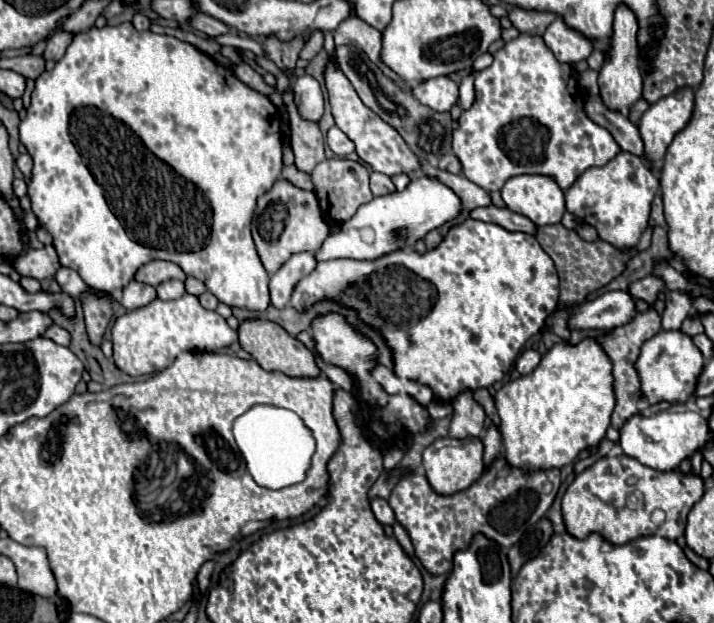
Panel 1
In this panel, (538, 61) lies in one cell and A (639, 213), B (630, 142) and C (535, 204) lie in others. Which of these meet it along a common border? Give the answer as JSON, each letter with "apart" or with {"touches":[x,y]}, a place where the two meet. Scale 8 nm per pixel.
{"A":{"touches":[593,166]},"B":{"touches":[599,124]},"C":{"touches":[535,174]}}

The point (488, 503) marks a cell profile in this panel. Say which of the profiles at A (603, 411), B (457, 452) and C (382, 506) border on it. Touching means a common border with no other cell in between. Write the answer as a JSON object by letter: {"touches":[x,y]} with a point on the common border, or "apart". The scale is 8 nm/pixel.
{"A":{"touches":[525,470]},"B":{"touches":[449,494]},"C":{"touches":[392,509]}}

